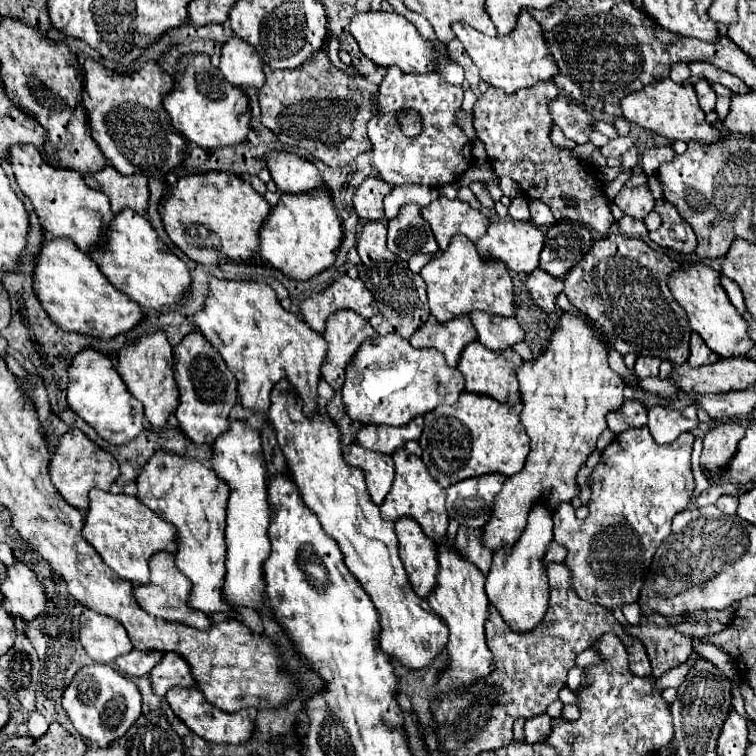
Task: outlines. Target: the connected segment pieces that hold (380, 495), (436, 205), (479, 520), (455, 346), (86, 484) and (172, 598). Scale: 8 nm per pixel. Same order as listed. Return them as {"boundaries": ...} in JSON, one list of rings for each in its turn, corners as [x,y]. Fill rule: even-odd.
{"boundaries":[[[[355,442],[343,450],[343,458],[347,464],[363,470],[369,496],[379,506],[393,484],[393,474],[395,474],[393,460],[387,458],[385,454],[375,454],[365,448],[359,448]]],[[[439,196],[429,206],[425,206],[423,218],[427,218],[431,224],[441,250],[447,250],[451,238],[457,234],[463,234],[471,242],[477,242],[489,226],[489,218],[481,210],[475,210],[457,198],[449,200],[445,196]]],[[[485,474],[483,478],[469,478],[467,482],[449,486],[445,490],[449,518],[457,520],[459,526],[481,528],[493,510],[503,482],[505,478],[499,478],[499,474]]],[[[429,316],[427,324],[423,324],[409,342],[417,348],[437,348],[445,356],[447,364],[455,368],[463,348],[473,340],[477,340],[477,330],[469,316],[455,318],[455,322],[447,322],[447,326],[439,326],[439,322]]],[[[69,430],[59,438],[55,446],[55,454],[49,462],[49,476],[55,490],[63,496],[67,504],[79,510],[87,510],[89,490],[93,488],[109,490],[109,486],[119,476],[119,466],[117,466],[117,460],[109,452],[97,448],[81,430]]],[[[157,552],[149,558],[149,570],[151,570],[151,580],[145,586],[137,586],[133,588],[133,596],[139,608],[143,608],[147,614],[155,616],[155,618],[163,618],[169,622],[179,622],[197,630],[209,630],[211,628],[211,618],[207,614],[199,614],[199,612],[191,612],[191,608],[187,606],[187,594],[191,592],[191,584],[187,582],[187,578],[183,578],[183,574],[179,574],[179,570],[175,570],[173,564],[173,554],[169,552]]]]}

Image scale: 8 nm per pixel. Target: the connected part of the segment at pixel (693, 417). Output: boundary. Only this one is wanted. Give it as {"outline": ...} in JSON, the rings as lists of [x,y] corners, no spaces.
{"outline":[[[657,406],[655,410],[649,410],[647,428],[657,444],[671,444],[673,440],[677,440],[679,434],[695,430],[697,424],[699,424],[699,418],[693,406],[689,406],[683,412],[663,410],[661,406]]]}

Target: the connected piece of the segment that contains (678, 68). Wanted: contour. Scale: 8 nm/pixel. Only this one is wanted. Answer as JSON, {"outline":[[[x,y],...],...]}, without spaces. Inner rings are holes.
{"outline":[[[677,62],[671,66],[671,72],[669,72],[669,78],[677,84],[683,84],[685,80],[689,80],[689,70],[687,70],[687,62]]]}

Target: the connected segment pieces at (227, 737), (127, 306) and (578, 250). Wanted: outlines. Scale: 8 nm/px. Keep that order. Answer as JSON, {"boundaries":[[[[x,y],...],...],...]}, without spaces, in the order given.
{"boundaries":[[[[173,686],[167,690],[165,694],[165,700],[167,704],[171,706],[171,710],[175,712],[175,716],[191,730],[195,732],[197,736],[209,740],[209,742],[215,742],[215,744],[243,744],[251,738],[253,734],[253,728],[255,724],[249,720],[247,712],[235,712],[235,714],[229,714],[229,712],[223,712],[223,710],[217,710],[215,706],[211,706],[203,694],[199,694],[199,690],[195,688],[179,688],[179,686]]],[[[65,238],[45,240],[39,254],[39,264],[35,266],[33,286],[49,318],[65,332],[109,340],[133,330],[145,316],[143,308],[137,302],[131,302],[123,292],[115,290],[115,286],[107,282],[89,254],[83,254]]],[[[555,222],[545,232],[545,246],[539,268],[555,278],[563,278],[593,246],[591,228],[579,222]]]]}

